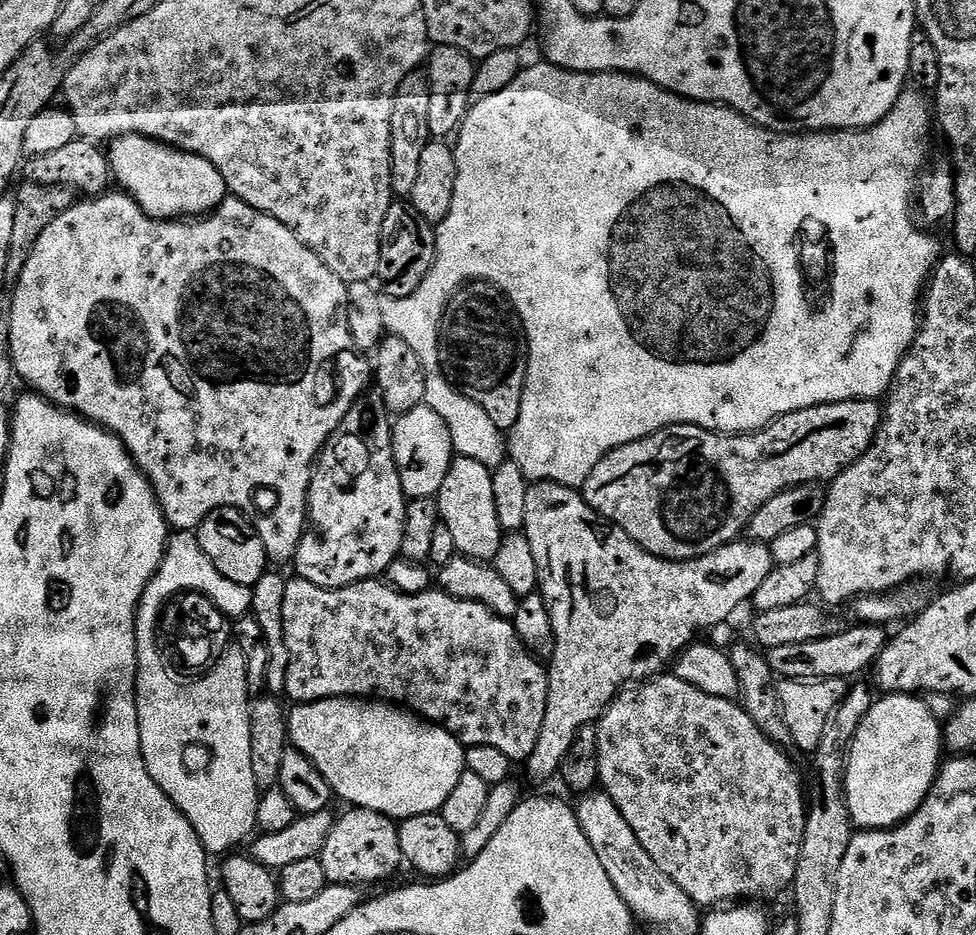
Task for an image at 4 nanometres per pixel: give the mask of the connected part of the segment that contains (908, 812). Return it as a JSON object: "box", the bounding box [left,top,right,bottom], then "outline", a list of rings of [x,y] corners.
{"box":[844,694,942,829],"outline":[[[888,694],[877,699],[876,704],[862,718],[858,734],[848,749],[848,762],[844,774],[844,793],[848,799],[848,809],[853,825],[857,829],[893,828],[903,820],[908,820],[922,806],[930,794],[936,774],[942,763],[942,724],[930,714],[923,699],[916,694]]]}

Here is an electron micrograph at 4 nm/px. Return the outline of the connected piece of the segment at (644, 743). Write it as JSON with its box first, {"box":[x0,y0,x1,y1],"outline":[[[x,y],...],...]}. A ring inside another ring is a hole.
{"box":[596,674,806,906],"outline":[[[661,674],[649,679],[647,682],[637,683],[635,686],[625,688],[623,692],[619,692],[612,699],[611,706],[600,717],[596,733],[598,734],[598,766],[600,767],[599,787],[608,793],[608,797],[612,799],[614,806],[618,806],[618,810],[622,810],[622,818],[626,818],[626,822],[630,822],[630,830],[634,830],[638,842],[642,842],[646,854],[650,854],[650,858],[654,858],[654,862],[658,862],[658,870],[662,870],[662,874],[666,874],[674,882],[678,882],[678,886],[682,886],[684,893],[697,906],[705,906],[704,904],[712,904],[708,906],[728,906],[733,902],[760,902],[756,900],[768,900],[771,896],[778,895],[783,888],[785,891],[791,885],[793,878],[796,877],[796,867],[798,866],[800,851],[802,850],[804,818],[806,815],[806,788],[805,785],[800,785],[800,776],[796,773],[796,768],[792,765],[791,758],[788,757],[789,753],[785,749],[780,748],[770,738],[766,738],[766,734],[762,734],[762,730],[758,730],[758,726],[754,726],[754,721],[750,718],[750,714],[746,714],[743,707],[736,700],[714,698],[714,694],[706,694],[702,690],[698,690],[698,686],[690,686],[690,682],[682,682],[682,678],[678,678],[674,674]]]}

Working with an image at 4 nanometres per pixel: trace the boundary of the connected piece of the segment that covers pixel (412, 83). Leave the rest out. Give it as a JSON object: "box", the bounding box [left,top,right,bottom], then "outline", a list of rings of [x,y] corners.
{"box":[390,70,431,197],"outline":[[[417,70],[402,78],[402,86],[398,86],[398,94],[394,94],[394,114],[390,114],[390,186],[393,197],[411,197],[422,153],[431,139],[430,82],[423,71]]]}

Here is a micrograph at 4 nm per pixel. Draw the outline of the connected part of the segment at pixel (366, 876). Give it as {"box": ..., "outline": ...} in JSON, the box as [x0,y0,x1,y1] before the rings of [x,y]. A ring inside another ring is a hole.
{"box":[319,808,405,886],"outline":[[[352,808],[345,816],[335,817],[330,838],[326,838],[326,846],[322,846],[319,857],[329,884],[353,886],[380,884],[405,863],[397,821],[365,808]]]}

